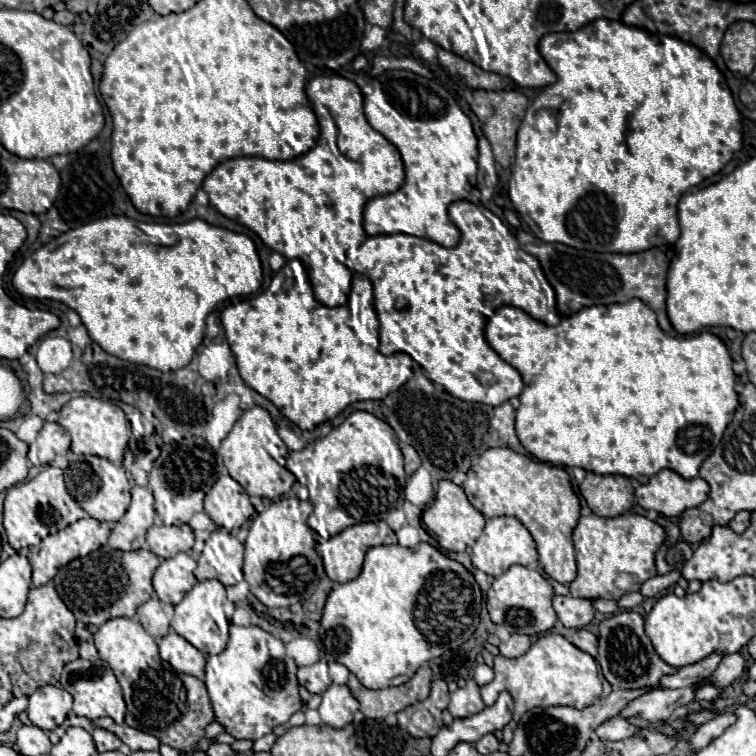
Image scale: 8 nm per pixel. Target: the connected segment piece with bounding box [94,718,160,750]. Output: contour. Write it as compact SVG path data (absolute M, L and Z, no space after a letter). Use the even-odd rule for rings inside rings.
M98 718L98 720L94 720L94 724L98 728L104 728L104 730L110 730L112 734L116 734L130 750L158 750L160 748L160 740L156 736L130 728L126 724L116 724L112 718Z

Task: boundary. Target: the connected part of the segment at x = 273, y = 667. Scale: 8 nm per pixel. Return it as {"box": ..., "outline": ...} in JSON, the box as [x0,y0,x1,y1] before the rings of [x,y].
{"box":[204,626,302,740],"outline":[[[229,626],[228,646],[222,654],[208,658],[204,684],[216,722],[236,740],[258,740],[302,708],[294,660],[286,656],[278,638],[258,626]]]}

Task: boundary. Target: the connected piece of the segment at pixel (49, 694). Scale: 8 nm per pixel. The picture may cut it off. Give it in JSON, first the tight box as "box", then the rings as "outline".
{"box":[28,686,72,730],"outline":[[[42,686],[30,696],[28,718],[42,730],[58,728],[72,710],[72,696],[56,686]]]}

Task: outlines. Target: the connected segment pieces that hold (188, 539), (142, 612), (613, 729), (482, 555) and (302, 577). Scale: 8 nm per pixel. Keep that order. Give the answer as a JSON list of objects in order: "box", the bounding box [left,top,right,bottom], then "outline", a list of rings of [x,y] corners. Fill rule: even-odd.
[{"box":[146,524,194,558],"outline":[[[188,524],[182,526],[152,526],[146,534],[148,548],[160,558],[172,558],[188,552],[194,546],[194,532]]]},{"box":[138,598,170,638],"outline":[[[152,598],[148,602],[144,602],[140,608],[138,608],[138,620],[140,624],[144,626],[144,630],[148,634],[152,634],[154,638],[162,638],[168,634],[170,630],[170,620],[164,612],[164,604],[160,602],[158,598]]]},{"box":[596,716,640,740],"outline":[[[614,716],[612,720],[606,720],[604,724],[600,724],[596,728],[596,734],[600,740],[626,740],[626,738],[632,738],[636,736],[640,730],[640,726],[620,718],[620,716]]]},{"box":[472,516,538,576],"outline":[[[514,516],[490,518],[490,520],[486,520],[486,528],[484,528],[482,536],[476,540],[474,548],[472,548],[472,564],[478,570],[482,570],[490,576],[500,576],[512,564],[522,564],[526,568],[536,568],[538,566],[538,552],[536,552],[534,538],[524,528],[524,524],[520,520],[516,520]]]},{"box":[244,480,324,608],"outline":[[[296,480],[290,496],[291,498],[276,500],[270,508],[252,520],[244,544],[244,580],[250,584],[250,592],[268,608],[292,606],[300,602],[308,590],[312,592],[318,586],[324,574],[322,558],[314,548],[312,530],[307,524],[314,509],[309,500],[307,485]]]}]

